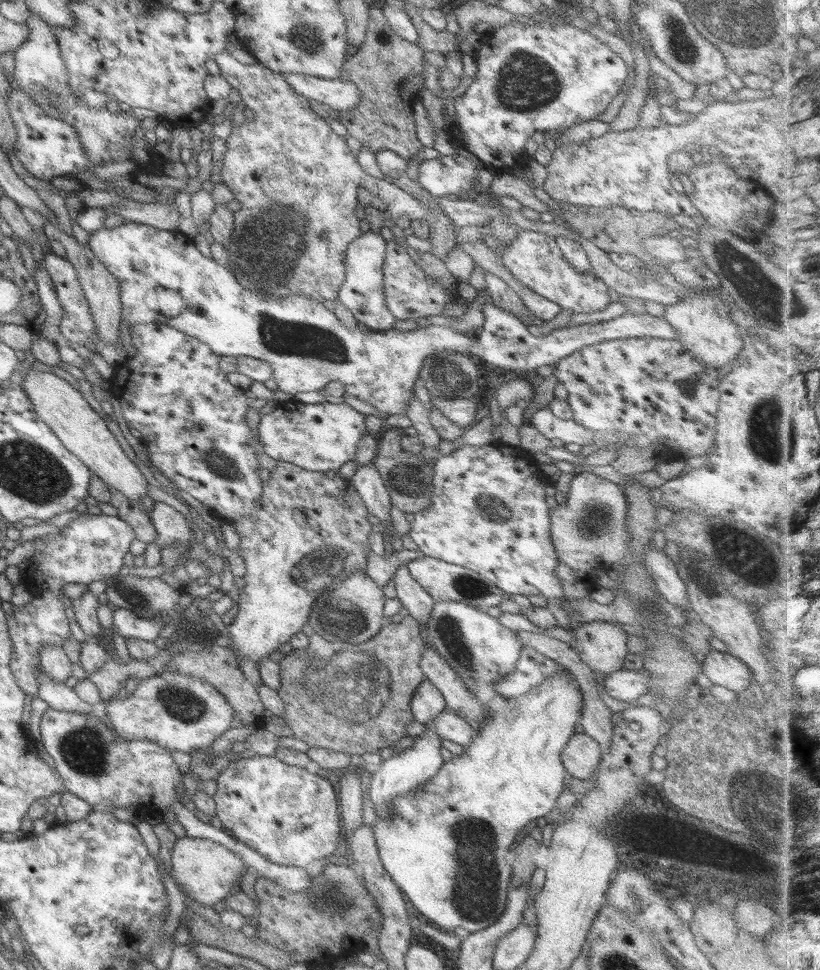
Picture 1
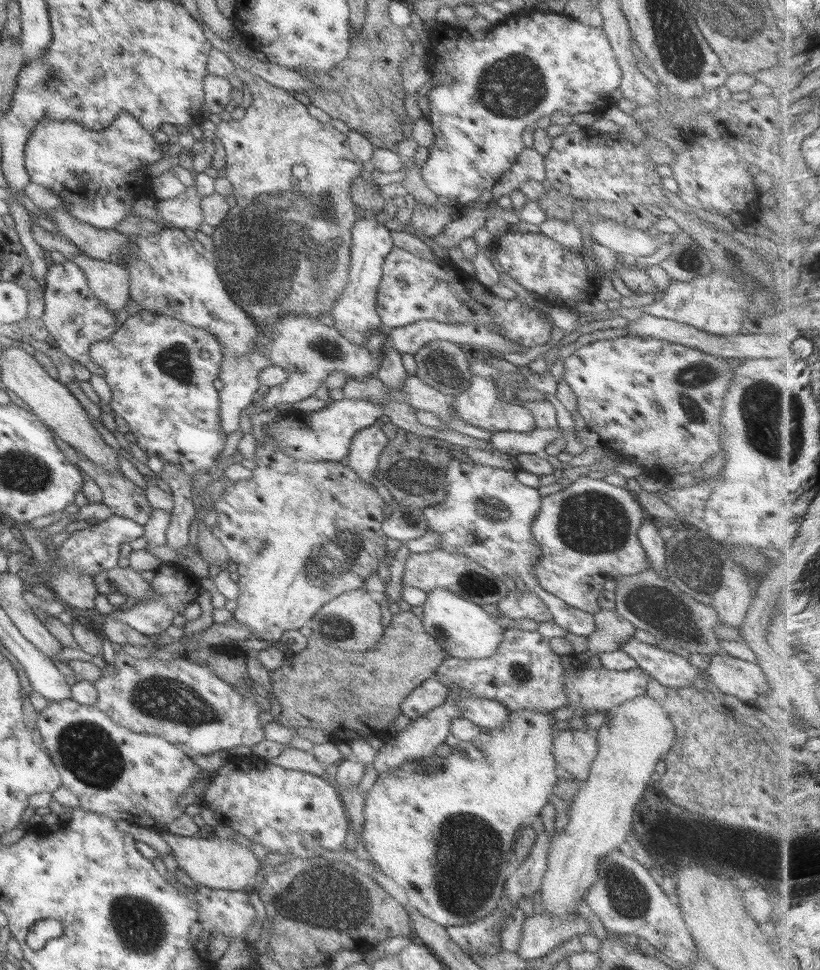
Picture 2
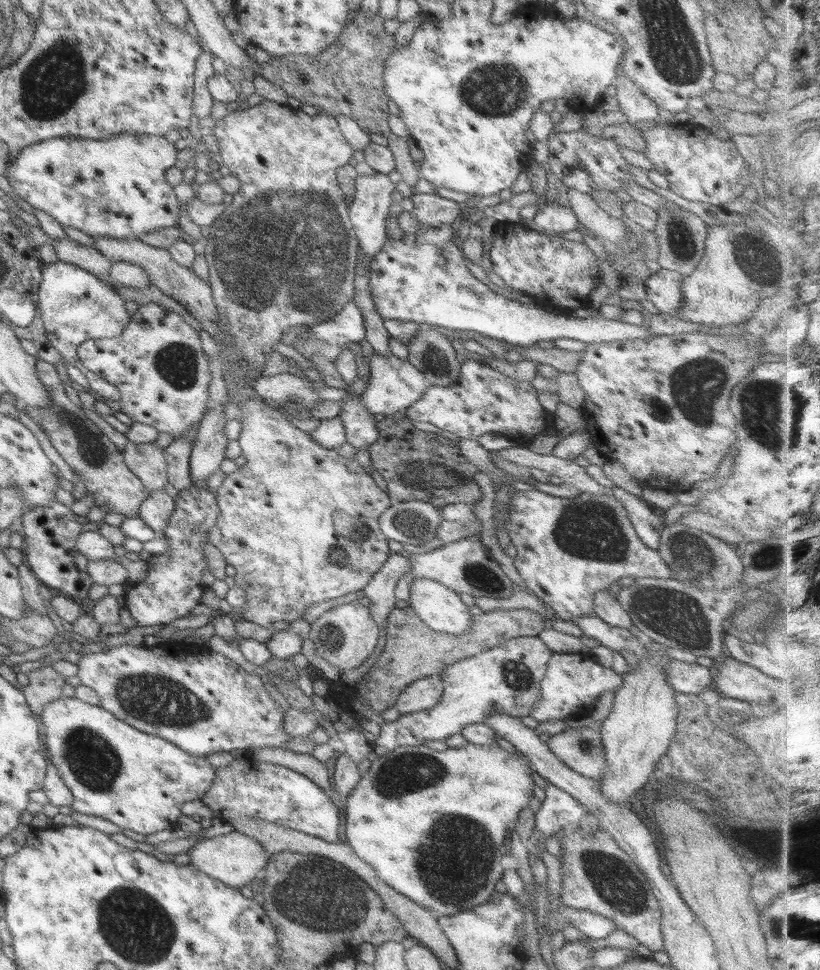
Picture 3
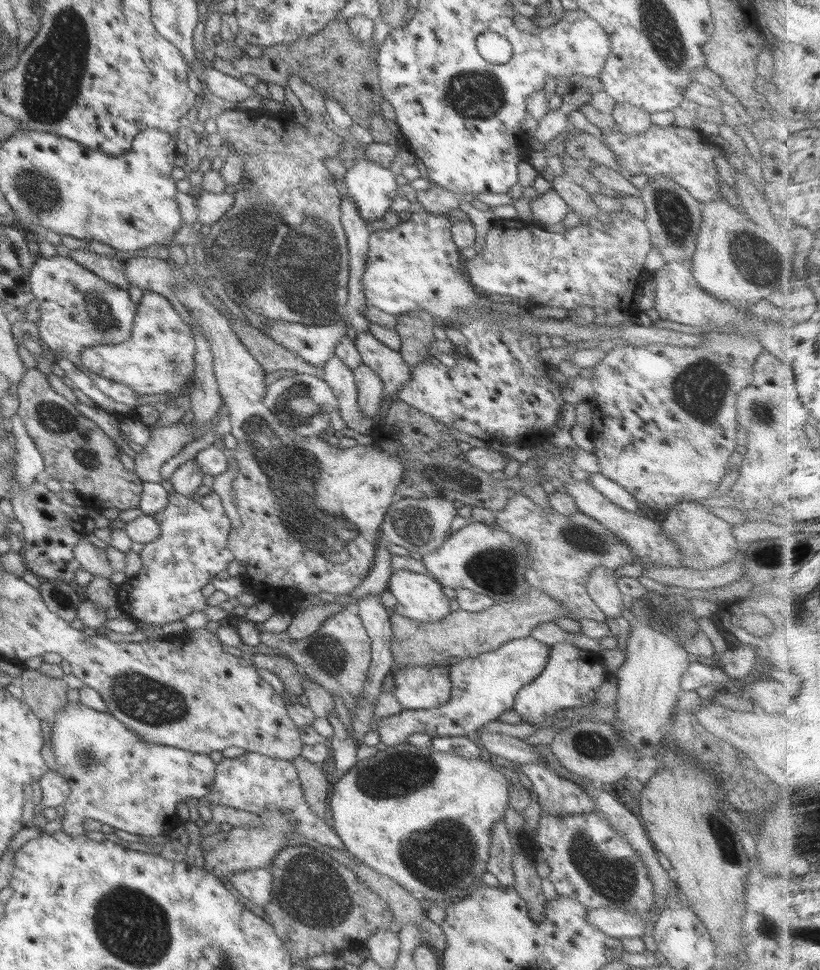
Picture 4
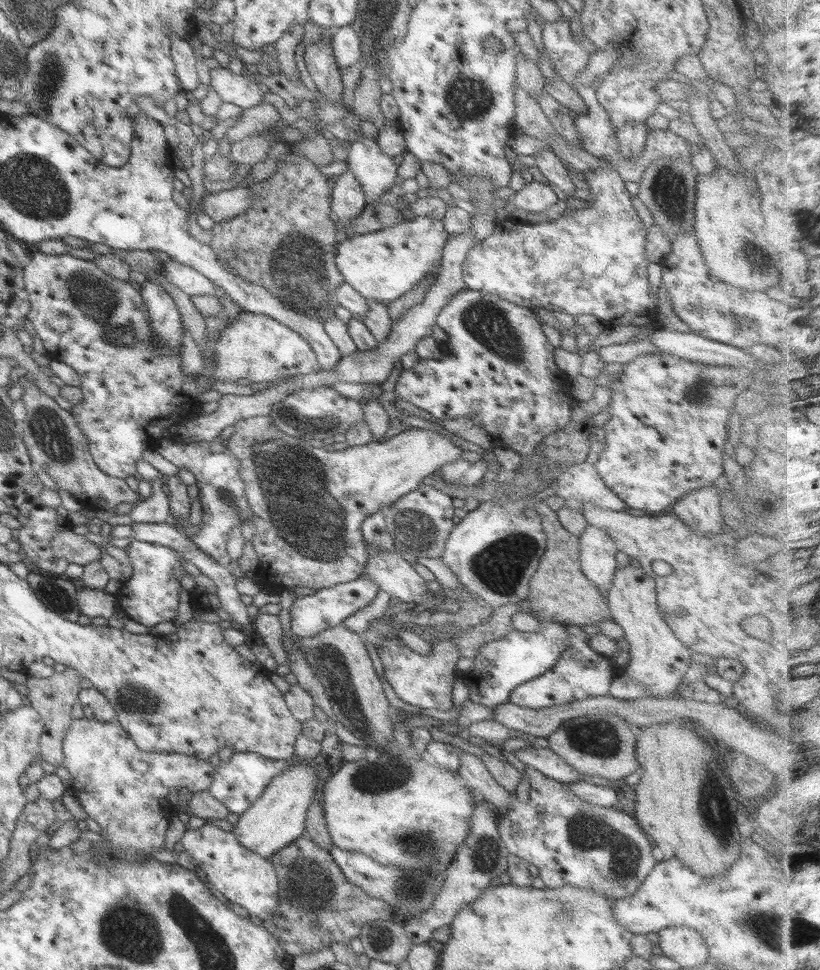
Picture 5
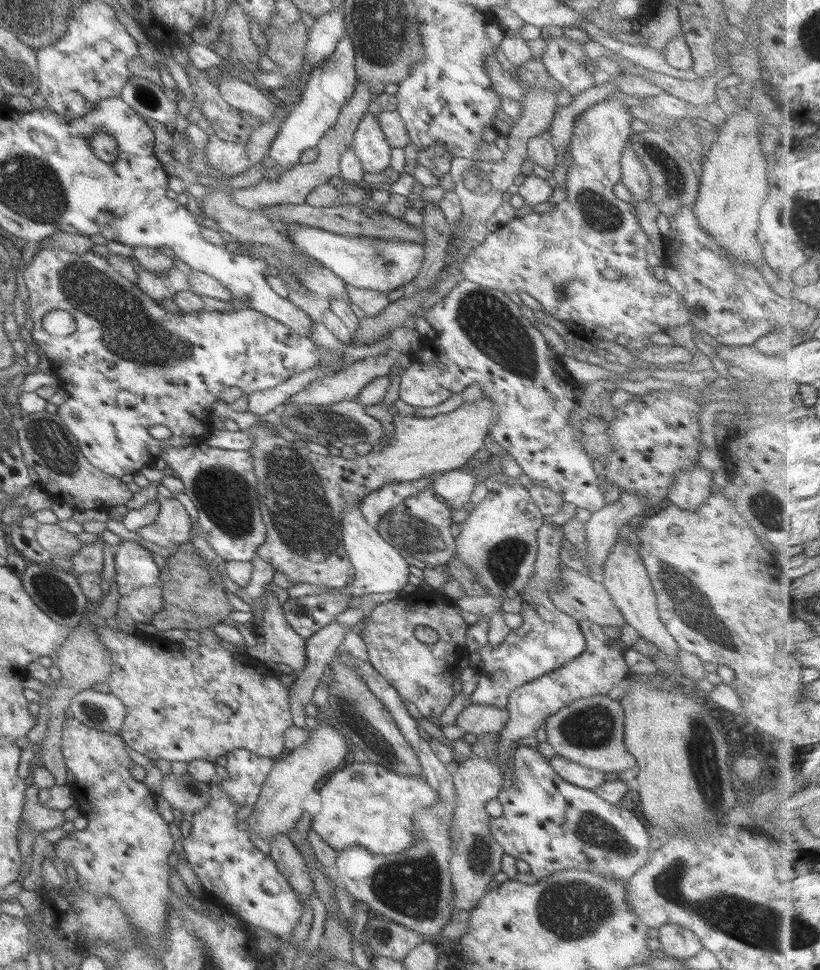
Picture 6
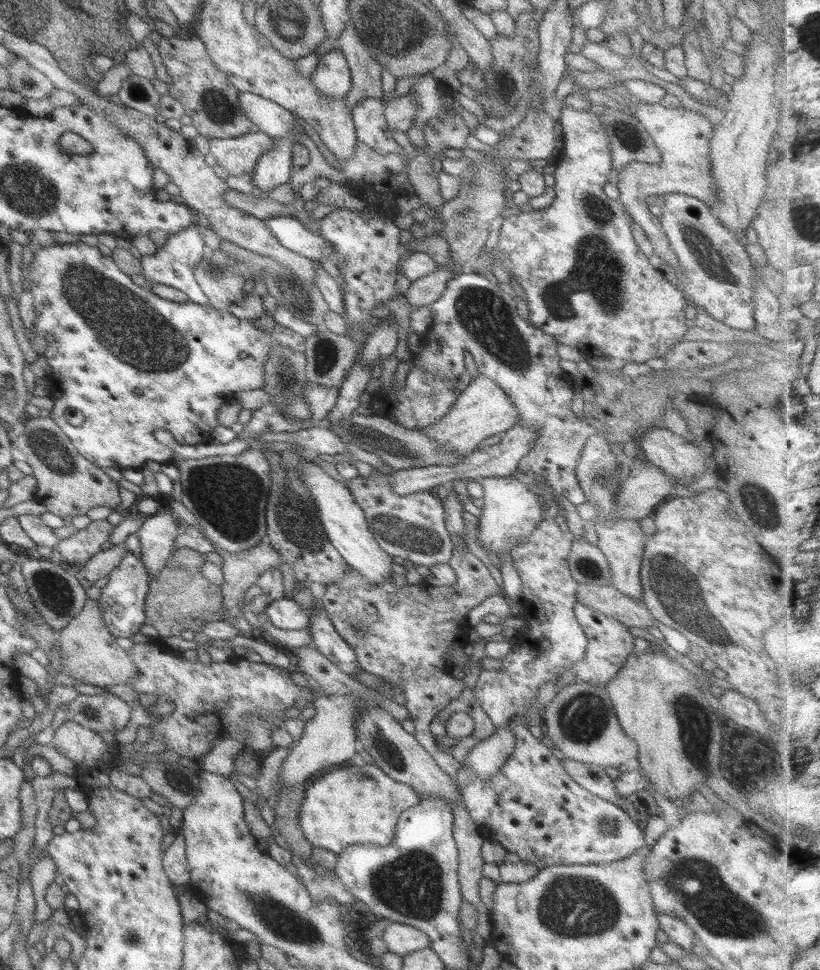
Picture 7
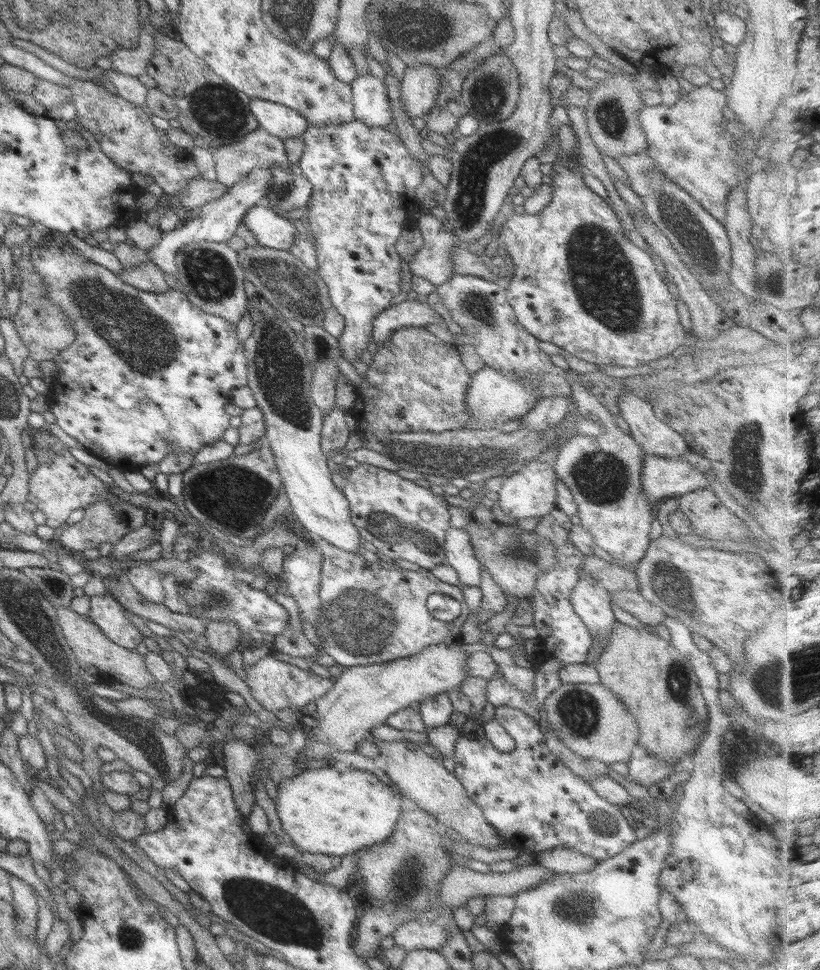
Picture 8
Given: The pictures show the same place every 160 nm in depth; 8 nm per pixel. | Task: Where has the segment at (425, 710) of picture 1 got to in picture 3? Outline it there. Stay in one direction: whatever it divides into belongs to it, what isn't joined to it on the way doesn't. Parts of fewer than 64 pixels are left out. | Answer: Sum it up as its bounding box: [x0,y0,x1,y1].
[394,675,442,715]

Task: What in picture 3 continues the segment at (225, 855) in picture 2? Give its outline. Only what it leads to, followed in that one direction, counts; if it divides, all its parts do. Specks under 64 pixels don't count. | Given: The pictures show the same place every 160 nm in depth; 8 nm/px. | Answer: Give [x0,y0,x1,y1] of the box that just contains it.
[186,830,267,889]

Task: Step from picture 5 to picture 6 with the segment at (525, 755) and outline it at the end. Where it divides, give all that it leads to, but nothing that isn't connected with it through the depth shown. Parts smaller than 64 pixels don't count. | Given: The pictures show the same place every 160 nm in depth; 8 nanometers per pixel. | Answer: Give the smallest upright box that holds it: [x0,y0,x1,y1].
[547,756,604,791]

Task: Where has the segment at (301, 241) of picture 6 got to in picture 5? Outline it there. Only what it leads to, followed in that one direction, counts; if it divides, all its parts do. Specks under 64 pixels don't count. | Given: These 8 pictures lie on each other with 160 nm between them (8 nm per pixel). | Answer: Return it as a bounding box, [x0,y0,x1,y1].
[333,216,447,305]

